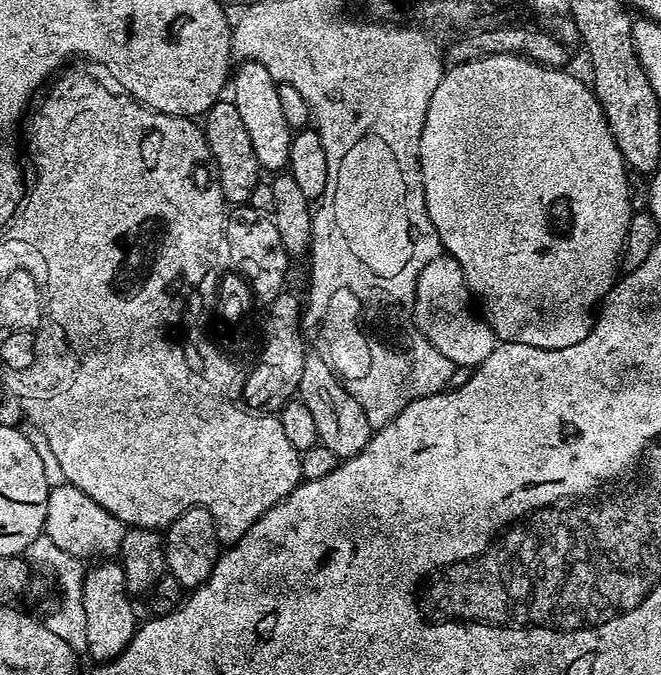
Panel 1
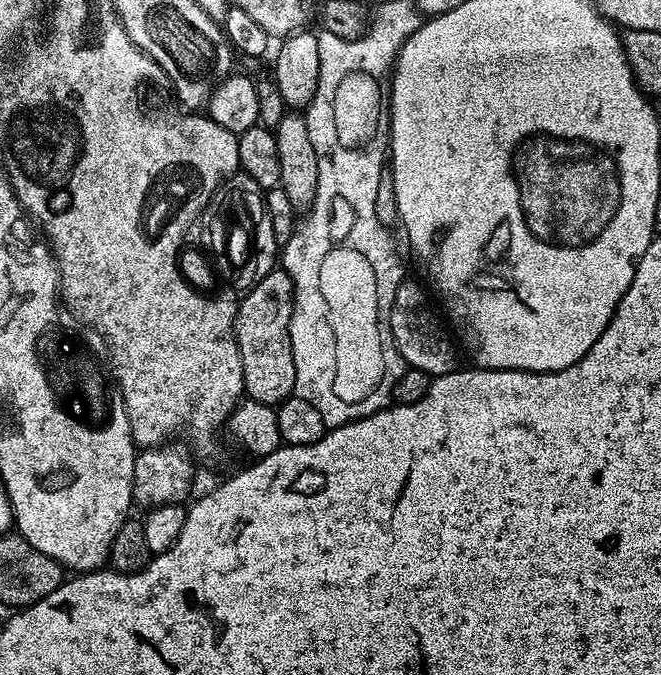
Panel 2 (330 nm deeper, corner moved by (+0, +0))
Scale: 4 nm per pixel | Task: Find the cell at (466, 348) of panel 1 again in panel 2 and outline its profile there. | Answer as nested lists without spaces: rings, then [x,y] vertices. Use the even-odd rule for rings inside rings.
[[[405,278],[397,288],[394,296],[393,308],[390,310],[390,320],[393,340],[397,350],[407,364],[408,368],[417,368],[426,371],[432,378],[444,376],[447,372],[457,371],[456,348],[453,337],[440,329],[440,320],[424,293],[424,288],[416,280]],[[452,340],[453,344],[452,345]],[[456,347],[456,348],[455,348]]]

